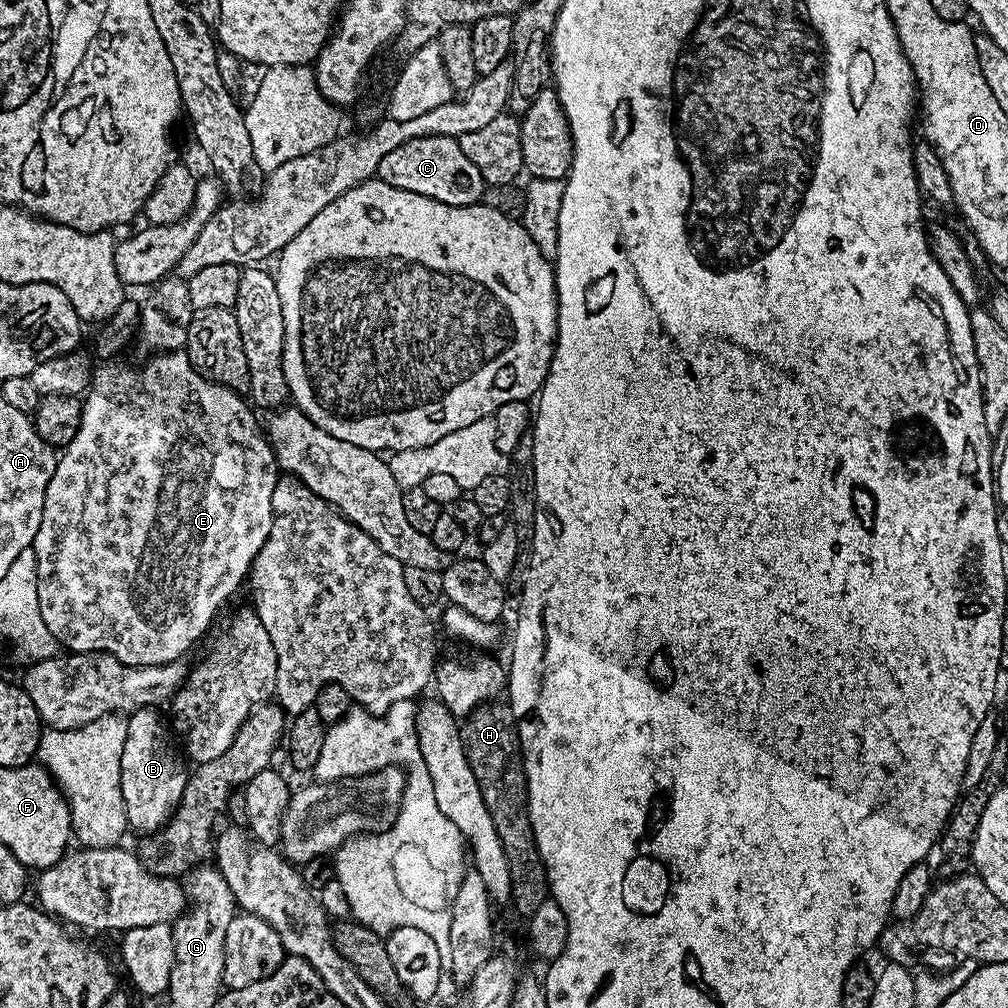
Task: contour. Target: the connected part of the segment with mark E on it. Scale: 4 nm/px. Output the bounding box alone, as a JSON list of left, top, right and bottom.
[32,351,278,668]

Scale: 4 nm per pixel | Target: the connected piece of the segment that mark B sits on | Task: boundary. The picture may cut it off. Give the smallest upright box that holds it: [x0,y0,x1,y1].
[120,707,190,834]

